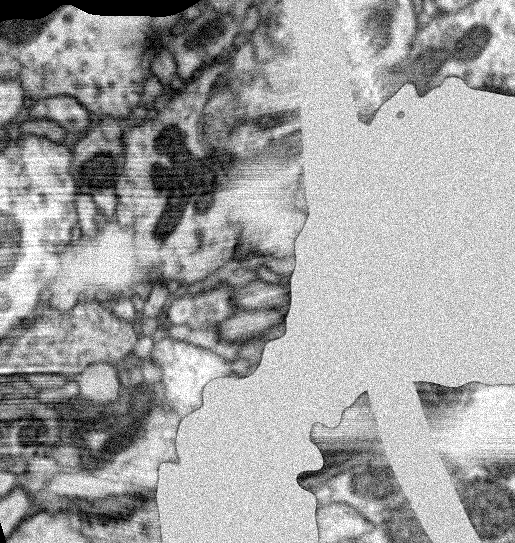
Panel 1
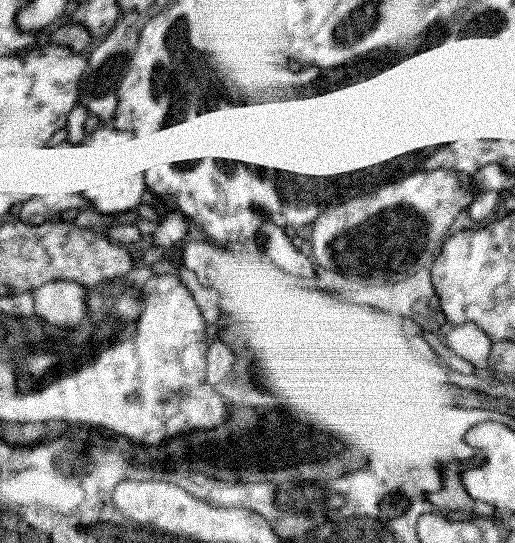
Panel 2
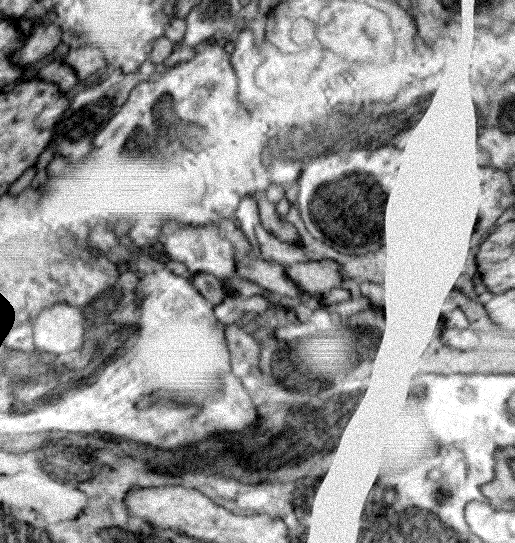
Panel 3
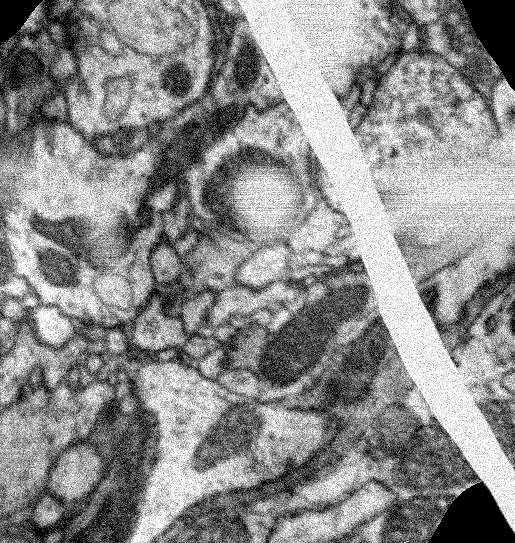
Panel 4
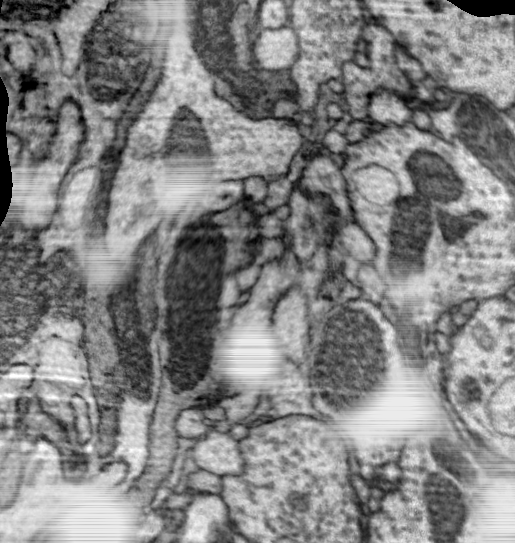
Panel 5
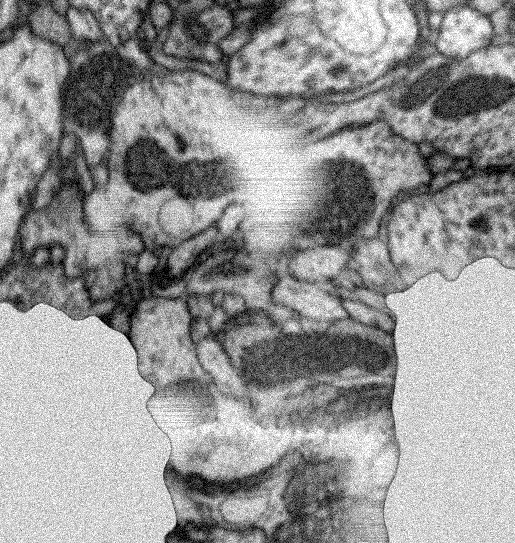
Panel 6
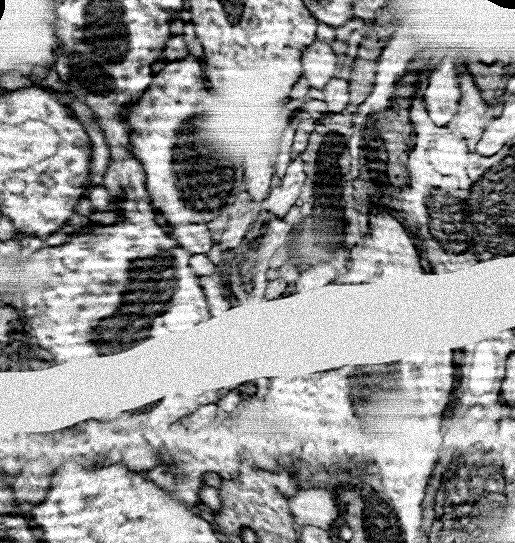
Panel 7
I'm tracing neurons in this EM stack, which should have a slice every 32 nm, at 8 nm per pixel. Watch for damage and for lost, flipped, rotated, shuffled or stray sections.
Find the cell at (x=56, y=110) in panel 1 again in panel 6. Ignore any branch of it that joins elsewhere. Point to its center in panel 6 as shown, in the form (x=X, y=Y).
(x=82, y=24)

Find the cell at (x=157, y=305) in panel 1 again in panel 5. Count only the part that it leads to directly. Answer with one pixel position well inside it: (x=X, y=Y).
(x=335, y=142)

